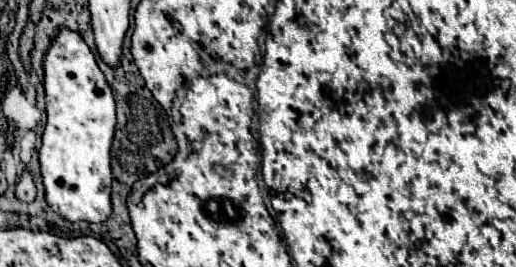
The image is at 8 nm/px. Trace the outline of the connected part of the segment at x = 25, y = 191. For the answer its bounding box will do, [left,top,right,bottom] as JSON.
[16,172,36,202]

